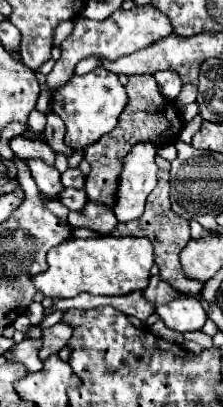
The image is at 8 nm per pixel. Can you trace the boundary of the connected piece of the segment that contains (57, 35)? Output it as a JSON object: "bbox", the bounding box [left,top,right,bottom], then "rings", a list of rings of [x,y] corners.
{"bbox":[53,20,75,47],"rings":[[[67,20],[60,23],[54,33],[53,46],[60,47],[61,42],[63,42],[73,31],[73,25],[75,20]]]}

